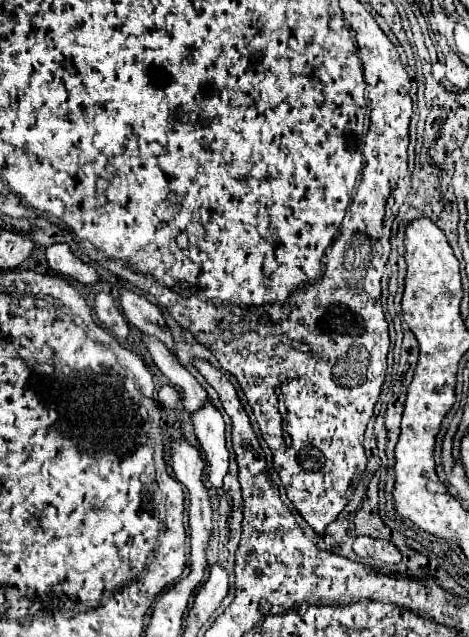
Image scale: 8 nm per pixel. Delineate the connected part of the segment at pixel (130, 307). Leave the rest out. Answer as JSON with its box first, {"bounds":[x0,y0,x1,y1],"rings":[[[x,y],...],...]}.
{"bounds":[120,289,176,355],"rings":[[[122,289],[120,291],[120,307],[126,315],[126,319],[142,333],[146,333],[148,337],[156,337],[158,341],[162,341],[168,351],[172,355],[176,355],[176,343],[174,343],[174,337],[160,313],[160,309],[150,303],[146,297],[140,297],[132,291],[126,291]]]}

